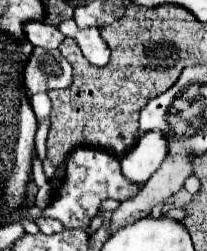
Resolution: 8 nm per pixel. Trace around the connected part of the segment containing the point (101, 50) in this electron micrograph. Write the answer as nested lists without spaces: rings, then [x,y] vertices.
[[[66,19],[66,21],[62,21],[62,23],[58,25],[58,29],[60,29],[66,37],[72,37],[72,39],[80,45],[84,57],[86,57],[92,65],[102,67],[102,65],[108,63],[108,59],[110,59],[110,47],[108,47],[106,41],[102,39],[98,27],[80,29],[80,27],[74,23],[74,19]]]

